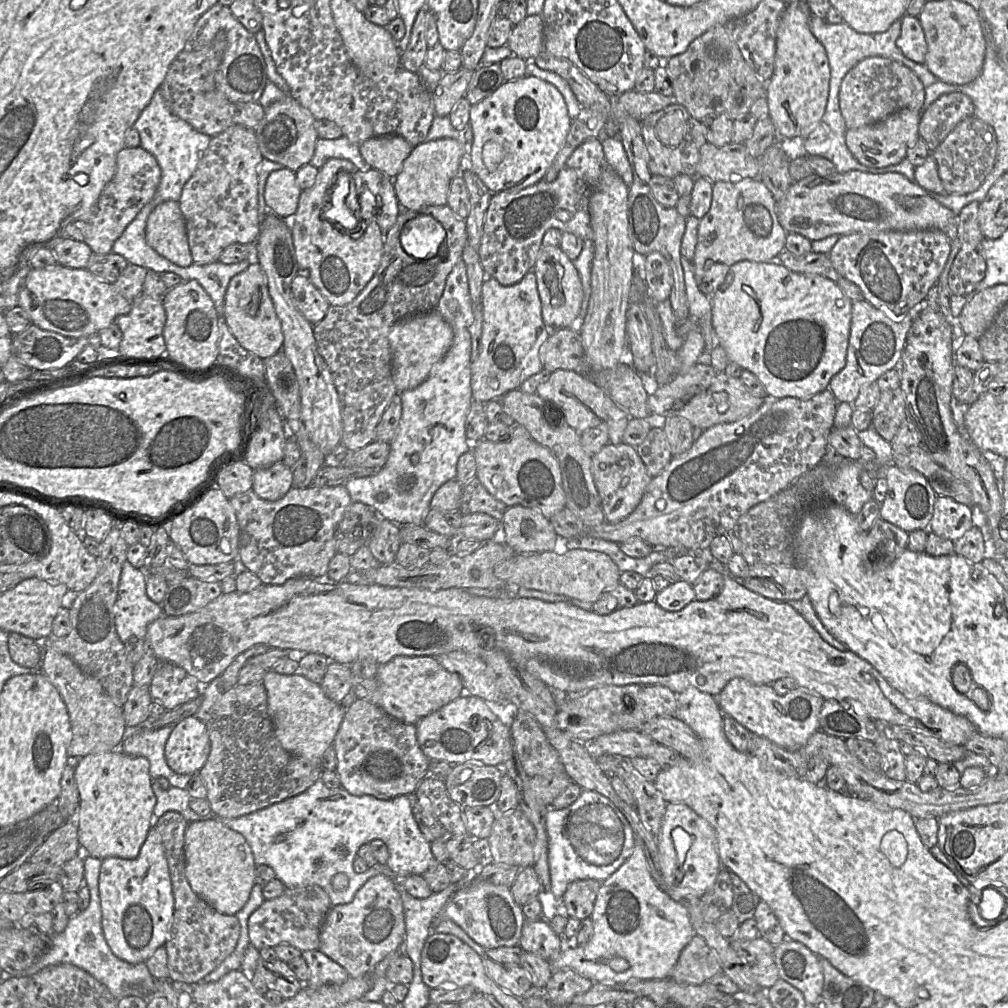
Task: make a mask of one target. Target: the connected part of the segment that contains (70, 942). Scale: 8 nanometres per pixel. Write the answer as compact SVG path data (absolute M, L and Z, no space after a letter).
M92 856L83 859L84 884L90 890L90 902L87 909L70 917L65 930L51 936L51 948L30 967L20 971L18 977L29 977L47 966L72 964L87 971L104 984L117 1000L126 996L139 996L149 999L152 995L159 994L159 981L151 975L146 963L132 964L118 958L104 937L98 886L102 860Z

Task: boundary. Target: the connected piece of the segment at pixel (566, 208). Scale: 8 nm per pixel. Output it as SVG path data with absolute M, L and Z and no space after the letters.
M591 137L576 148L554 181L540 181L519 192L492 193L478 250L485 277L494 278L503 286L519 282L533 269L542 239L551 228L591 241L589 200L607 168L610 167L601 139Z

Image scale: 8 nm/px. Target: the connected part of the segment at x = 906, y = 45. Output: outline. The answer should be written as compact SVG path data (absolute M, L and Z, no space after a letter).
M905 14L901 19L901 34L896 44L912 61L924 64L928 45L918 17Z

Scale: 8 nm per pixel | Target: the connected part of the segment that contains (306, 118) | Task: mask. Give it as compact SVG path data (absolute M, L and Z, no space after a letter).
M289 94L272 103L264 109L264 117L254 129L262 156L294 172L310 163L319 138L315 121L311 112Z

